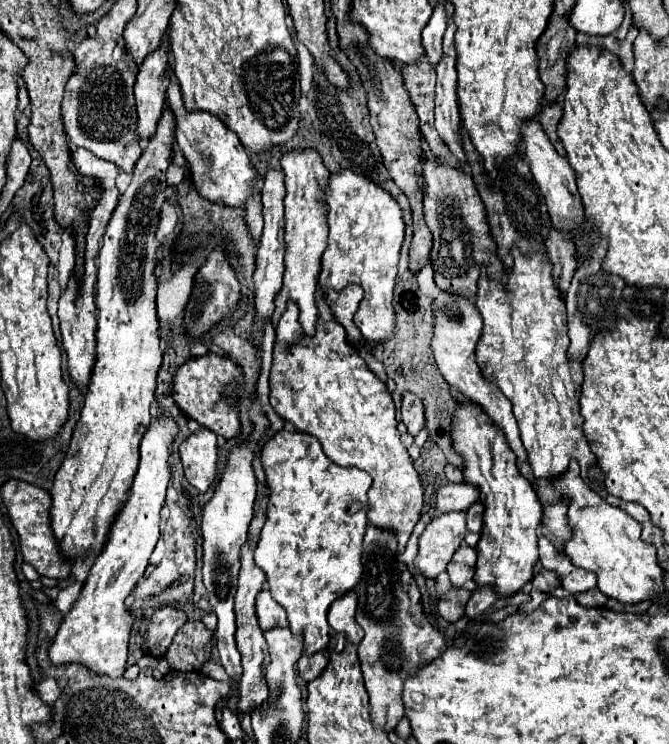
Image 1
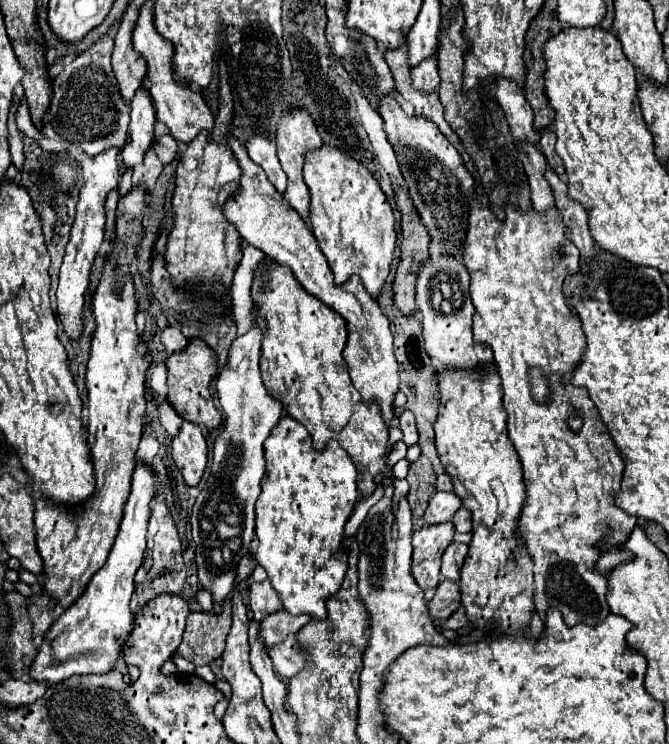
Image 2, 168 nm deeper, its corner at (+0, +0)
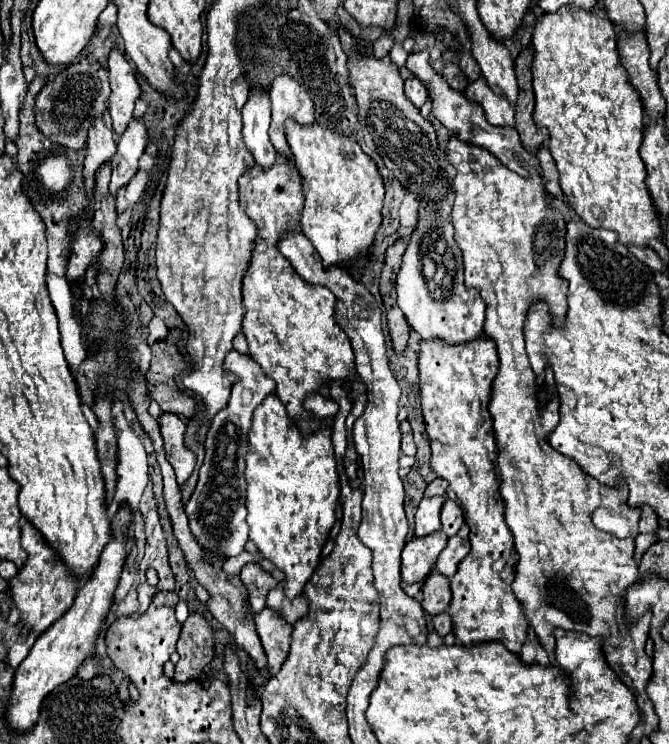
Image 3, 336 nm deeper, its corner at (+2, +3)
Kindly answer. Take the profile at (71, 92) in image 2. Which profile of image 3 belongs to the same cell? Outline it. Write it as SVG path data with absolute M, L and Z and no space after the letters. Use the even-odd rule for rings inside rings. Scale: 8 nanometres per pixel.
M85 56L79 62L63 68L55 80L47 88L43 88L35 98L35 126L47 136L51 142L57 142L65 148L79 150L87 142L87 128L91 128L91 120L95 112L105 112L107 96L109 96L109 80L107 70L101 64L91 64Z

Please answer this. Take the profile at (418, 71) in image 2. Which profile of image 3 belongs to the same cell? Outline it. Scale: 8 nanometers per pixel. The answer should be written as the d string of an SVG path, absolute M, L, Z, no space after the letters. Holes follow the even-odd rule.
M409 78L405 80L405 96L413 102L415 108L423 108L423 104L427 102L427 88L423 86L423 82L419 78Z

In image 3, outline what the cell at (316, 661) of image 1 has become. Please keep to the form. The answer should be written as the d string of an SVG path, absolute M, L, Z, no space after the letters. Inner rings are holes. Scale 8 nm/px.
M267 606L253 616L253 622L255 622L257 634L261 638L261 644L265 648L265 654L269 660L269 670L271 670L271 674L275 674L275 672L279 672L281 664L285 662L285 658L289 654L293 626Z

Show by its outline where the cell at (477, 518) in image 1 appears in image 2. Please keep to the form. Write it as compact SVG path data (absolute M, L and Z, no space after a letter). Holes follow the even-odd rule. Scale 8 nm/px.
M461 507L461 509L457 511L457 515L453 517L453 523L455 523L455 529L457 529L459 533L471 531L471 511L465 509L465 507Z

